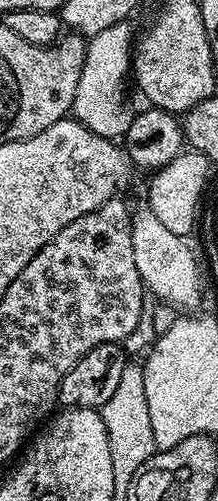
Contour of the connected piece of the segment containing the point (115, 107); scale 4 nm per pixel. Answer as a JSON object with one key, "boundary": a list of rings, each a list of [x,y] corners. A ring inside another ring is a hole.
{"boundary":[[[129,20],[121,21],[86,41],[84,71],[80,75],[80,83],[76,83],[72,113],[88,131],[101,137],[125,138],[130,126],[131,110],[122,106],[126,101],[125,81],[128,81],[132,69],[132,61],[128,56],[130,24]]]}

